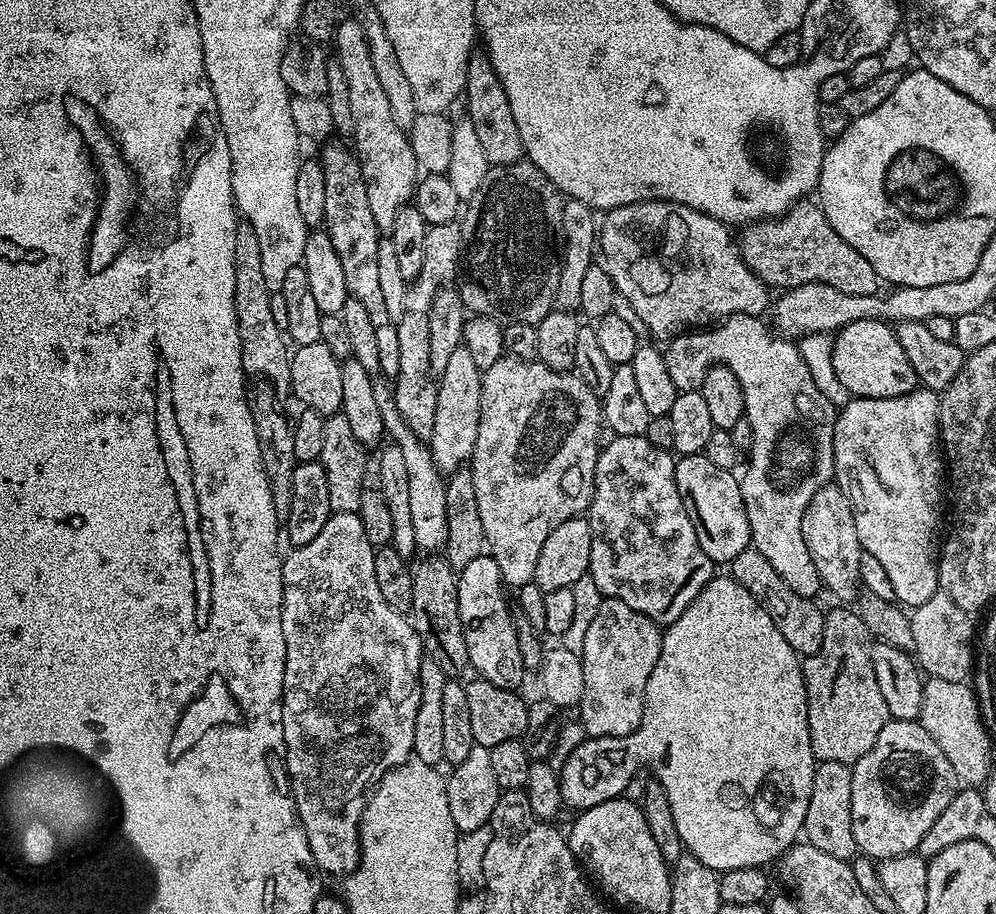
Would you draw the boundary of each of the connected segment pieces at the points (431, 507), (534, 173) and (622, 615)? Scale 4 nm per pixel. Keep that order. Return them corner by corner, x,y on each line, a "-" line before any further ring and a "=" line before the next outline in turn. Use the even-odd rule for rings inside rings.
373,379
375,404
382,416
384,436
402,450
406,465
406,482
410,486
410,518
414,521
414,542
417,549
432,554
443,549
446,542
446,480
438,470
436,459
432,456
431,447
406,426
402,414
398,414
396,389
387,379
-
388,383
388,384
387,384
=
526,158
514,162
510,166
489,167
486,178
484,179
482,197
483,196
484,209
480,212
480,225
476,228
476,237
474,237
473,240
471,237
470,243
467,245
466,255
462,260
462,271
458,276
460,297
462,298
465,309
467,309
469,313
478,316
494,318
503,325
540,324
542,318
546,318
546,314
550,314
554,311
554,305
557,303
556,292
560,289
560,266
562,263
562,256
558,251
558,229
562,222
562,210
564,209
565,197
554,186
554,182
550,182
550,178
546,178
546,174
542,174
542,170
538,170
538,166
534,166
=
601,599
598,614
586,630
586,642
580,651
585,674
585,692
578,705
580,724
592,738
631,736
642,722
646,682
654,674
654,662
660,657
662,628
646,614
630,610
621,600

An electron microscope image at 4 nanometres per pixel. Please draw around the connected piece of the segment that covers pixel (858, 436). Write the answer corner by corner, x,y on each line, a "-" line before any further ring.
917,386
913,392
894,398
858,396
849,399
837,411
832,441
836,463
834,480
852,503
861,548
878,558
894,585
896,600
905,609
922,606
922,602
934,595
940,586
938,545
942,536
936,533
940,528
936,504
946,500
946,460
940,443
939,395
929,388

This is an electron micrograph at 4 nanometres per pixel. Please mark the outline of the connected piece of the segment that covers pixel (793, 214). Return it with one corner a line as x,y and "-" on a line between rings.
805,198
781,216
771,220
749,223
738,236
740,257
746,266
772,290
787,290
803,284
825,284
842,290
842,294
875,296
882,281
874,266
850,246
838,238
838,230
830,226
819,203

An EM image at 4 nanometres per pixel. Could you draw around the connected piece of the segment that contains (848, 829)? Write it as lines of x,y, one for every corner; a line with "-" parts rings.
842,762
817,763
814,786
810,790
810,806
806,806
803,839
834,858
851,861
858,849
852,825
852,770

